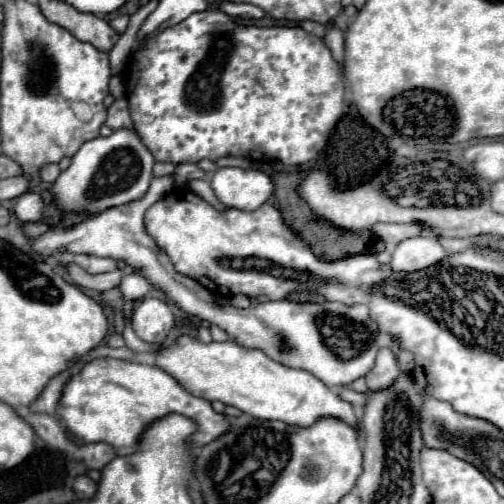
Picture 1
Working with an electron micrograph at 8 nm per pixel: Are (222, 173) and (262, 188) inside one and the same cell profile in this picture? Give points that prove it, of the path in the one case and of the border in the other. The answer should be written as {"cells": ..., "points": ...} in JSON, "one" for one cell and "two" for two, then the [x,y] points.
{"cells":"one","points":[[234,175]]}

